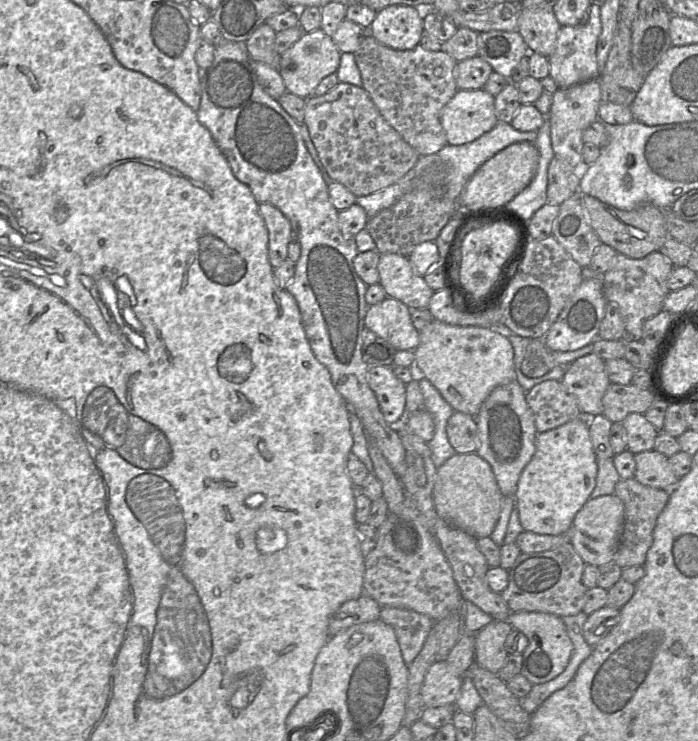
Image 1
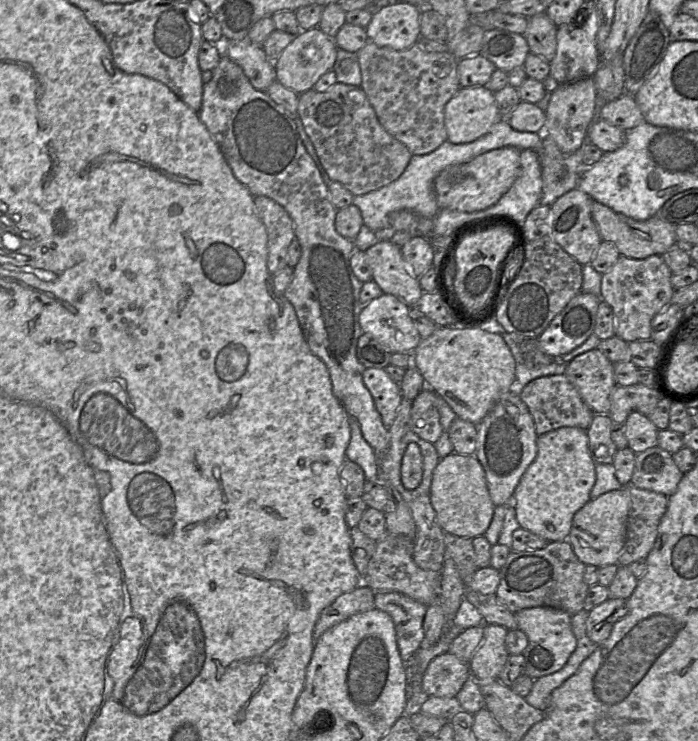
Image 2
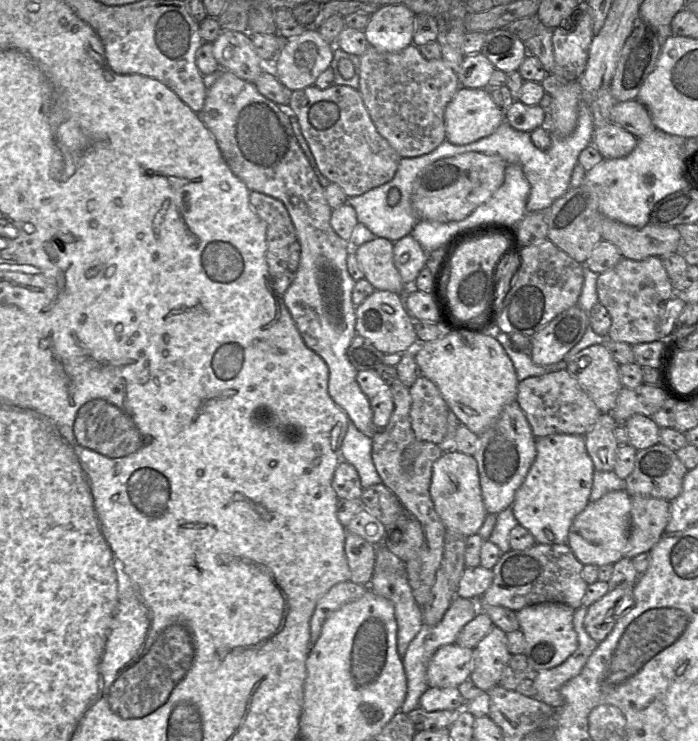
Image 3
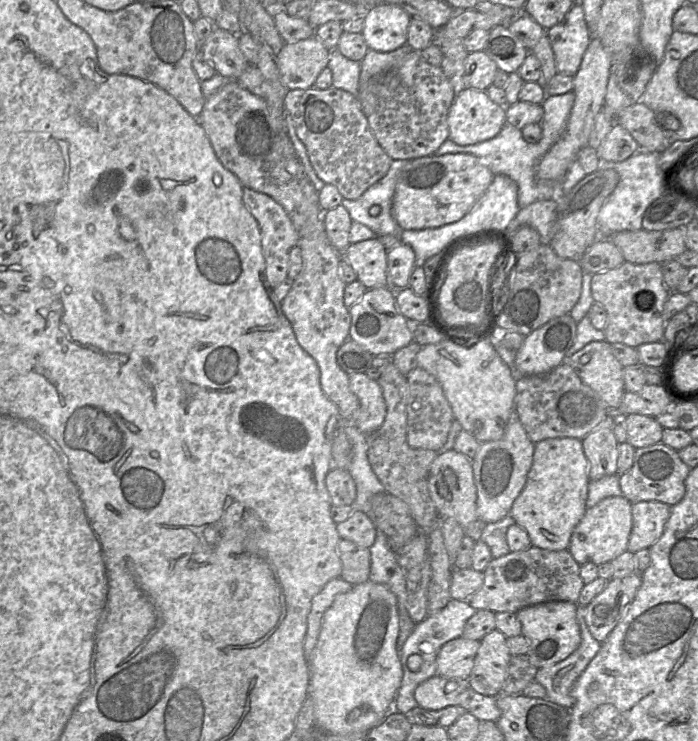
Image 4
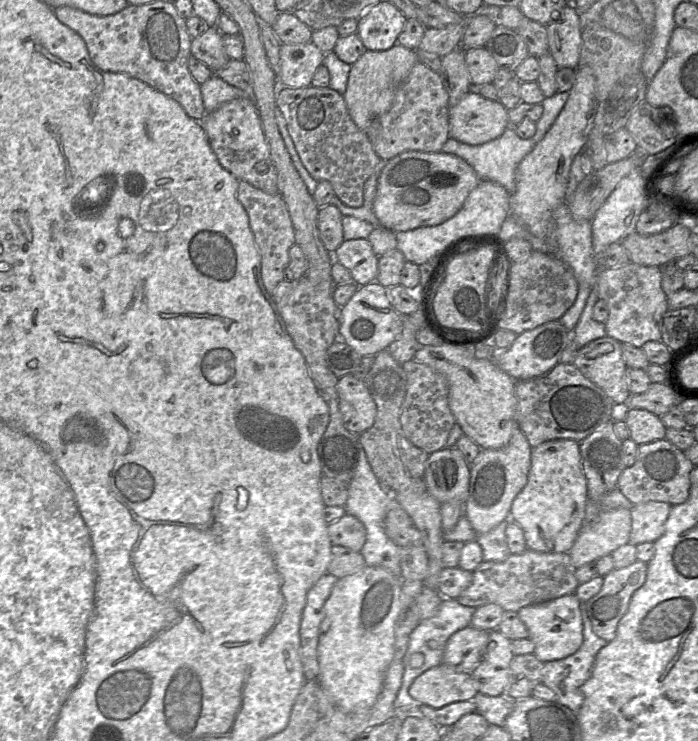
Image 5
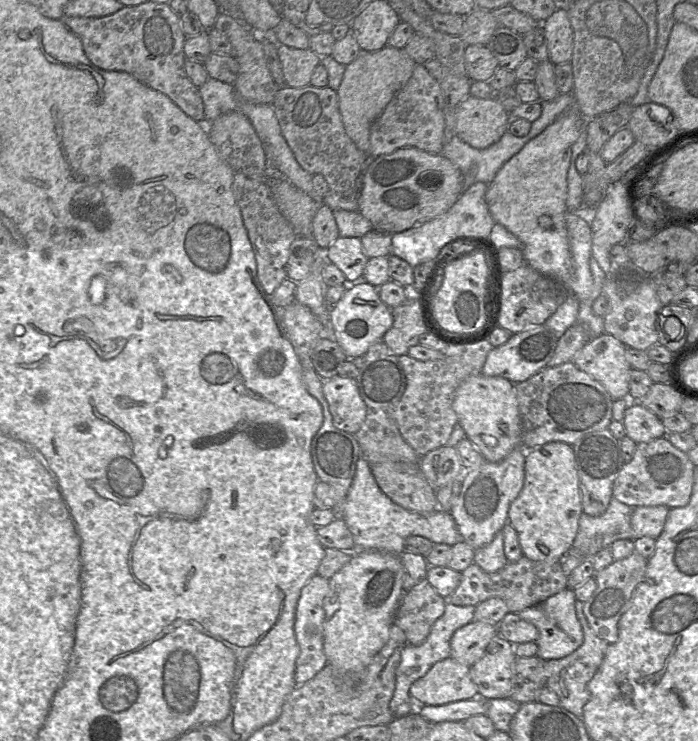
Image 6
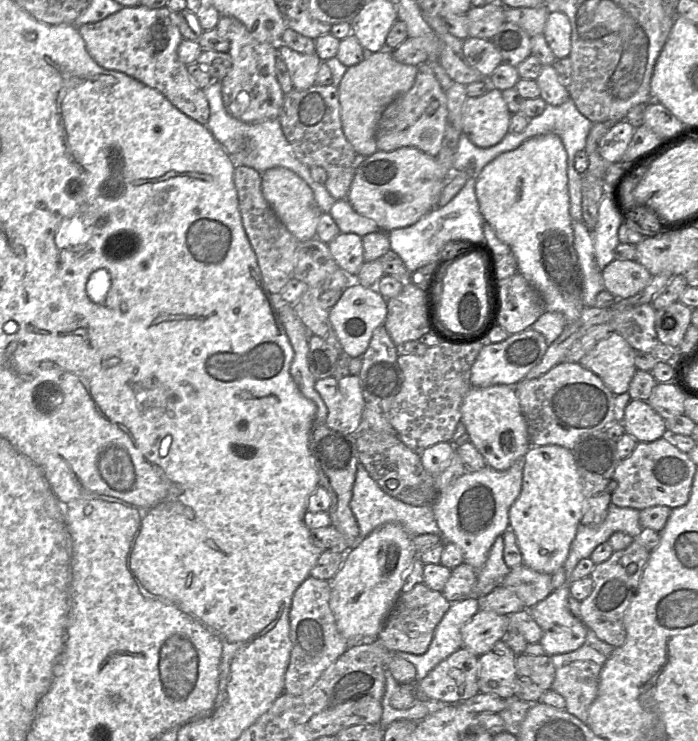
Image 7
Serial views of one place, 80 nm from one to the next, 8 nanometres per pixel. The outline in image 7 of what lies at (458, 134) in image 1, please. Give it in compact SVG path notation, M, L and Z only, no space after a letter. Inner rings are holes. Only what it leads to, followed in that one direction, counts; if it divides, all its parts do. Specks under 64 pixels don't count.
M490 88L484 95L464 101L462 133L479 148L492 147L507 134L511 113L501 92Z

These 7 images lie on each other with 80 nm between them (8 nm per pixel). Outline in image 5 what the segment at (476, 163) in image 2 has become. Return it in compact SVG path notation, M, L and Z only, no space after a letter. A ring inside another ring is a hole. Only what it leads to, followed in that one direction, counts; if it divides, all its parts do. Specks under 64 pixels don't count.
M405 151L383 161L373 202L378 225L394 232L436 226L452 218L480 179L462 158L442 152Z

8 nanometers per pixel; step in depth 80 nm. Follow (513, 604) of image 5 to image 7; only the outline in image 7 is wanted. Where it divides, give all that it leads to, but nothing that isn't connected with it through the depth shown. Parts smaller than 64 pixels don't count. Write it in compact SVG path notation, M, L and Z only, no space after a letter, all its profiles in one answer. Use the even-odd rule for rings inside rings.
M462 563L451 570L442 595L449 602L460 602L470 598L478 598L476 586L478 582L478 571L471 565ZM524 564L512 568L501 586L512 590L524 609L535 606L554 591L552 575L537 572Z

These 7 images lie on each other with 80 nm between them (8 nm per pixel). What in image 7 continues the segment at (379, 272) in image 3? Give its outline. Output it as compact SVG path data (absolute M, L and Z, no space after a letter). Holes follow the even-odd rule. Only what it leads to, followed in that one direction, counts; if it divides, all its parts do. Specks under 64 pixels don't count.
M339 233L327 245L338 267L350 277L356 277L364 263L362 237Z

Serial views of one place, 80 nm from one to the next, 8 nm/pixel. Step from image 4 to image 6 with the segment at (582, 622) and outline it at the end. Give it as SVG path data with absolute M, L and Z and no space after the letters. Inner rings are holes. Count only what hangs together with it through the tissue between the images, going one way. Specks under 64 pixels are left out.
M576 599L575 610L583 631L583 644L564 658L546 661L548 672L546 687L557 694L560 700L560 707L582 720L583 708L590 698L587 684L599 669L609 643L597 637L591 630L583 612L583 602Z

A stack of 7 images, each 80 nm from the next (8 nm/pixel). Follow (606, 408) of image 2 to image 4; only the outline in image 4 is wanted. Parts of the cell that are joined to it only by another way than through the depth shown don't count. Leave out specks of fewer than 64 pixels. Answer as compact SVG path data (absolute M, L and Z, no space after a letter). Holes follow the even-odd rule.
M606 340L590 342L564 362L600 396L608 410L620 409L626 392L624 367L614 356L610 343Z

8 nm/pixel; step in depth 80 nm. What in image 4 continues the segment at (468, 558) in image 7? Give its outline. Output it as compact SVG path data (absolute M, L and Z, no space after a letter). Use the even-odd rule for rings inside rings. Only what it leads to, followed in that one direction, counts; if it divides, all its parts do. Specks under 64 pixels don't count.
M514 413L500 440L480 443L472 460L474 482L477 489L477 517L485 524L497 522L510 515L515 499L527 482L533 463L535 444L528 437L518 416Z

